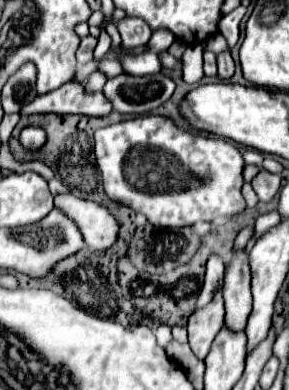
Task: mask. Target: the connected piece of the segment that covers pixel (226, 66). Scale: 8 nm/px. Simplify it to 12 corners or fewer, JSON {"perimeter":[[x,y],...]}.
{"perimeter":[[220,52],[218,60],[218,76],[228,80],[234,74],[232,54]]}

